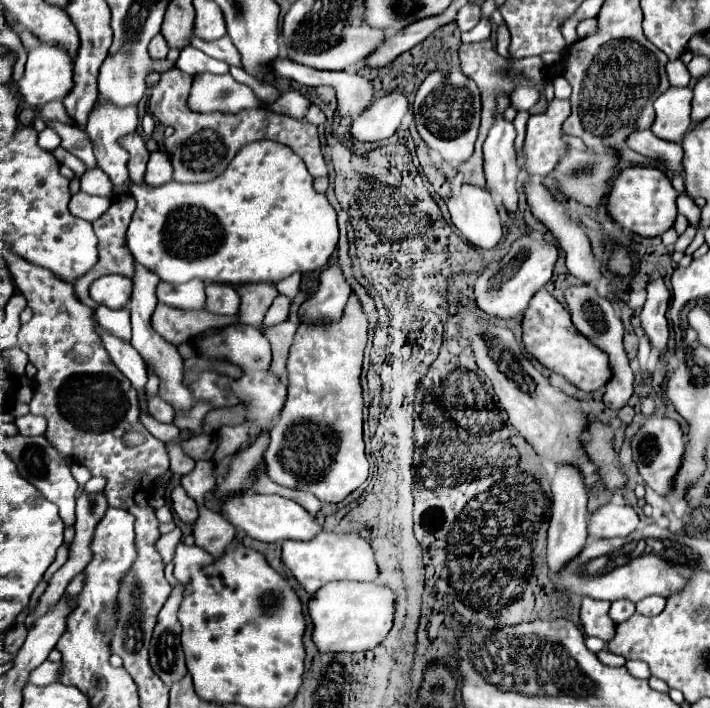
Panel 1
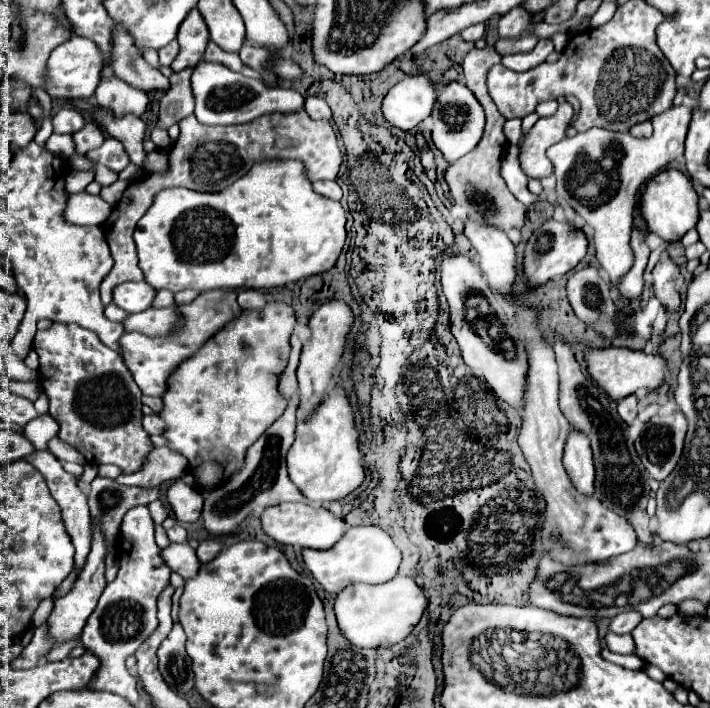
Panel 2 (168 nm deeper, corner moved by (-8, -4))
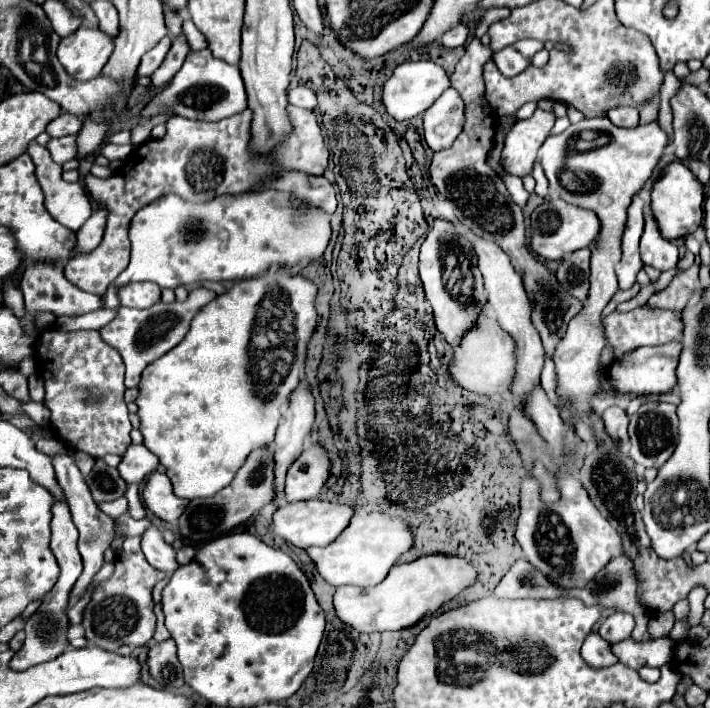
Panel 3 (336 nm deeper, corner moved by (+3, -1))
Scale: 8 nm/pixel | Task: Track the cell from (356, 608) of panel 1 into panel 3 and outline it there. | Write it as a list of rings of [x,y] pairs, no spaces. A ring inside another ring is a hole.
[[[441,554],[421,556],[407,564],[395,564],[387,578],[373,588],[339,586],[333,596],[337,618],[357,632],[403,630],[417,624],[423,616],[431,616],[443,602],[455,598],[463,588],[475,582],[475,570],[461,558]]]

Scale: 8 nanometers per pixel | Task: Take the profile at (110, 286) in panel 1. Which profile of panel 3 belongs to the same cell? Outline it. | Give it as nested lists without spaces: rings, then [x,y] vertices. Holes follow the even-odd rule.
[[[129,282],[117,286],[119,304],[127,308],[149,308],[161,298],[161,288],[153,282]]]

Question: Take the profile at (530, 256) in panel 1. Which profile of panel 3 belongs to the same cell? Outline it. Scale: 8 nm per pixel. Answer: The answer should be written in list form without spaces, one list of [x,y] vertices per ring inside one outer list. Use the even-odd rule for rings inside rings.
[[[545,200],[531,214],[531,250],[545,260],[561,260],[565,254],[587,248],[599,232],[599,220],[593,212],[575,208],[563,200]]]

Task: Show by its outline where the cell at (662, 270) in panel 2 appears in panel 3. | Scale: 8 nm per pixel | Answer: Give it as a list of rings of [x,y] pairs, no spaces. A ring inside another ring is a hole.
[[[645,208],[645,232],[641,236],[641,260],[645,266],[653,266],[659,272],[667,272],[677,266],[677,260],[679,260],[677,246],[665,240],[659,234],[657,224],[653,222],[655,220],[651,216],[651,210]]]

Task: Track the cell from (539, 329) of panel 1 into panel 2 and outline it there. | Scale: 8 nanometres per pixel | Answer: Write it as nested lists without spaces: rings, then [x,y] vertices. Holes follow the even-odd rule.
[[[588,349],[586,351],[588,371],[594,377],[594,381],[612,397],[612,399],[624,399],[632,393],[650,393],[662,387],[664,383],[664,365],[666,359],[662,355],[648,355],[646,351],[632,351],[632,349]]]

